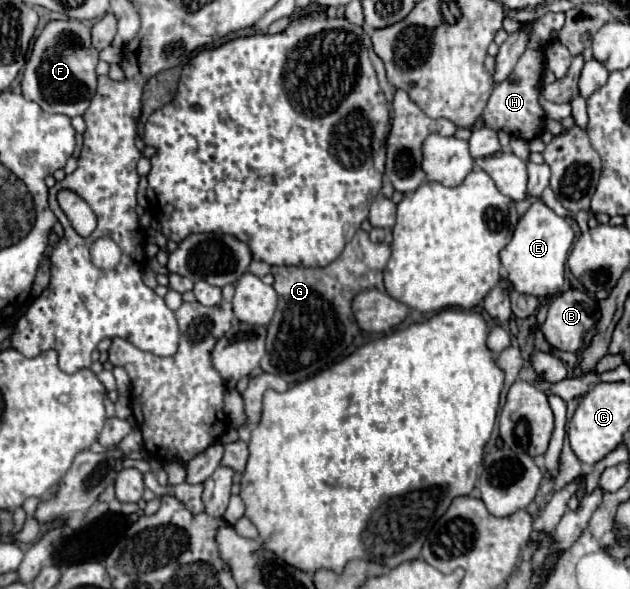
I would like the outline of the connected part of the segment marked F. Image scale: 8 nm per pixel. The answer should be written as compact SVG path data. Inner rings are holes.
M53 20L37 36L31 56L27 60L21 88L27 100L37 102L45 112L65 114L69 118L83 116L91 98L97 90L97 72L99 50L91 44L91 28L79 20ZM63 40L79 40L81 44L63 44Z

